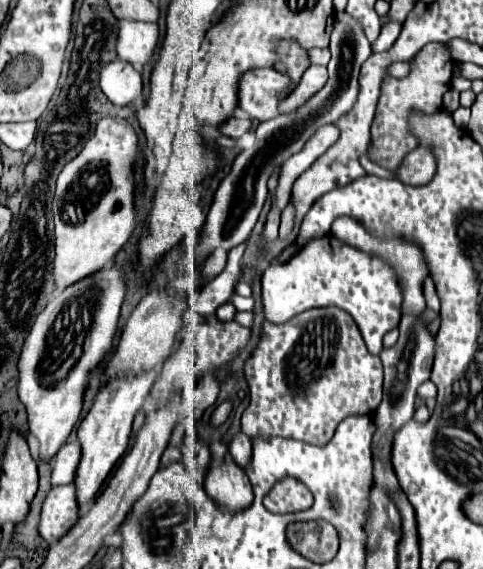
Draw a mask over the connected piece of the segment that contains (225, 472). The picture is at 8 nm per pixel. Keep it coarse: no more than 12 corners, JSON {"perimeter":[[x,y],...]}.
{"perimeter":[[231,459],[209,467],[205,493],[225,511],[253,503],[245,471]]}

